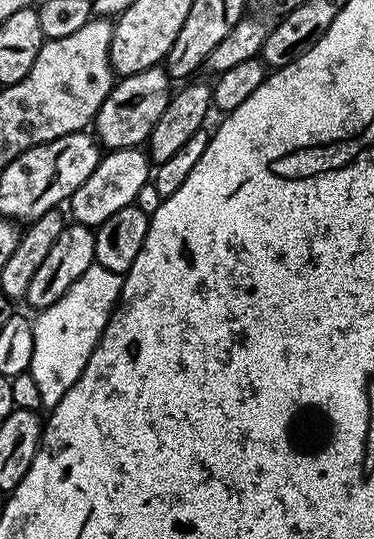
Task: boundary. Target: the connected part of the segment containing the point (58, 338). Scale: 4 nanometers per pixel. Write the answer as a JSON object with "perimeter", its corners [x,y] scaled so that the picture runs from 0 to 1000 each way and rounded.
{"perimeter":[[[241,494],[206,519],[176,536],[155,558],[110,575],[94,586],[91,662],[80,692],[102,712],[102,729],[112,729],[112,750],[134,759],[176,737],[176,722],[209,707],[219,685],[241,670],[241,655],[262,640],[273,618],[289,601],[289,590],[321,560],[324,512],[307,510],[281,495]]]}

